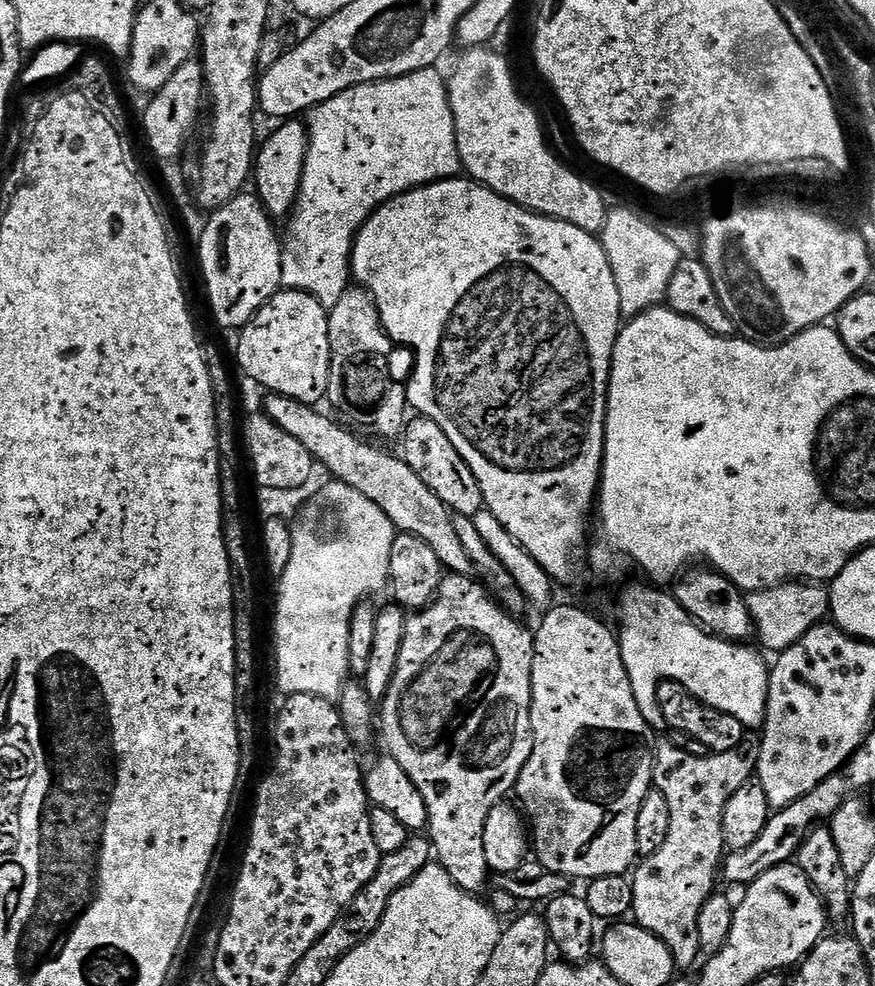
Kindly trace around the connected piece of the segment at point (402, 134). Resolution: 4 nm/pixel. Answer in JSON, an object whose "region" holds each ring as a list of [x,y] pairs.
{"region":[[[435,67],[423,68],[417,72],[411,72],[405,76],[395,76],[389,80],[375,80],[369,84],[355,84],[350,90],[342,90],[334,98],[322,102],[317,108],[311,109],[306,116],[306,127],[308,129],[308,149],[302,174],[300,175],[300,192],[294,205],[294,211],[289,215],[288,240],[287,236],[283,254],[282,278],[280,279],[283,289],[298,289],[301,292],[309,293],[319,299],[322,306],[331,311],[345,290],[350,287],[351,256],[352,246],[357,233],[365,222],[383,204],[393,200],[396,196],[401,196],[403,192],[408,192],[412,188],[423,188],[425,184],[436,184],[440,180],[450,180],[461,175],[460,155],[458,154],[458,142],[456,141],[456,131],[454,130],[454,114],[450,110],[450,98],[448,97],[448,85],[445,77],[436,73]]]}

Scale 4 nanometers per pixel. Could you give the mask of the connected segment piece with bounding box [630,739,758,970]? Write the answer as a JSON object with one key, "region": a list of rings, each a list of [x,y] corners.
{"region":[[[657,739],[654,744],[654,755],[652,757],[652,782],[655,791],[662,794],[662,798],[666,798],[668,809],[670,809],[670,831],[666,833],[666,843],[655,853],[643,857],[635,865],[634,871],[631,873],[630,879],[632,882],[632,889],[634,890],[634,902],[632,903],[631,915],[634,917],[635,923],[641,924],[646,930],[650,930],[650,934],[654,934],[658,938],[662,938],[662,942],[666,942],[666,946],[670,949],[670,954],[674,954],[674,962],[677,969],[684,970],[684,968],[695,969],[697,967],[696,960],[701,959],[700,947],[698,946],[698,910],[702,910],[702,906],[706,906],[706,902],[717,891],[716,876],[721,875],[726,849],[724,846],[724,839],[722,838],[722,814],[726,810],[726,802],[730,802],[735,792],[742,786],[746,786],[748,780],[753,779],[756,770],[756,757],[758,755],[757,749],[752,748],[750,743],[744,742],[740,747],[732,750],[727,750],[725,753],[714,753],[709,751],[706,756],[695,756],[692,752],[687,752],[684,748],[675,748],[668,740]]]}

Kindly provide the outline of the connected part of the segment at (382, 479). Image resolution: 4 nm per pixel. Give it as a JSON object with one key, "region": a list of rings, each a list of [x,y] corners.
{"region":[[[268,394],[263,398],[265,400],[262,411],[265,416],[282,426],[286,434],[298,438],[298,442],[302,442],[302,446],[310,450],[313,460],[323,467],[325,464],[336,475],[333,477],[339,483],[354,486],[358,494],[366,494],[366,498],[370,498],[370,502],[374,502],[374,506],[378,506],[382,514],[390,518],[396,529],[422,538],[422,542],[426,542],[426,546],[430,546],[430,550],[438,554],[441,569],[452,574],[472,572],[470,558],[466,550],[462,550],[462,541],[454,531],[453,513],[436,497],[434,490],[430,490],[430,486],[426,486],[426,482],[422,482],[422,478],[418,478],[418,474],[410,470],[403,458],[399,455],[391,456],[390,453],[359,440],[355,431],[349,430],[339,419],[331,420],[330,417],[316,412],[320,410],[311,404],[303,404],[275,394]]]}

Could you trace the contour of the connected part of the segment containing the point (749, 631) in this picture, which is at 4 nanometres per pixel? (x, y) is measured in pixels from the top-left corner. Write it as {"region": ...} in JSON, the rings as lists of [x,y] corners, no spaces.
{"region":[[[696,566],[685,571],[683,580],[684,584],[677,583],[675,585],[677,588],[674,588],[678,606],[682,606],[682,610],[686,610],[686,614],[690,614],[690,618],[705,632],[733,642],[748,642],[751,641],[751,636],[753,639],[752,615],[748,609],[745,593],[741,592],[738,586],[734,586],[716,569],[707,566]]]}

